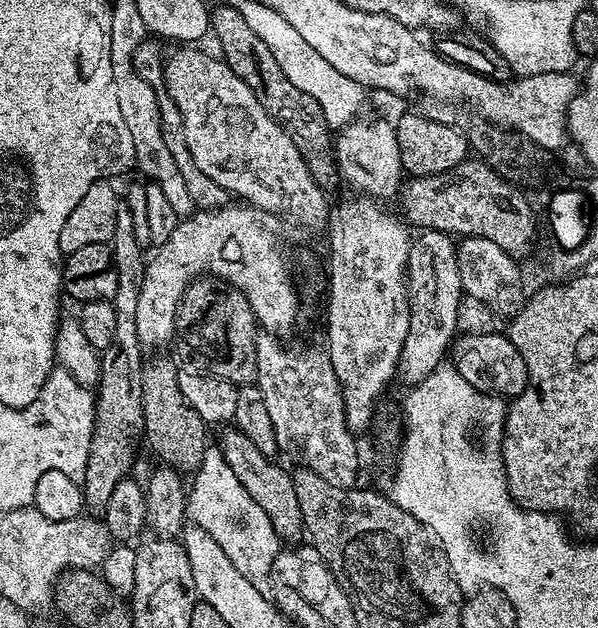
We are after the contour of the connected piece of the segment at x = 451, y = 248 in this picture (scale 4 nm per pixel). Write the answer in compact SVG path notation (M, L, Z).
M425 230L421 236L409 245L409 264L407 267L407 297L409 299L409 329L403 342L401 360L399 363L399 376L406 380L406 385L416 386L428 376L434 375L441 364L441 359L446 359L450 351L452 340L455 336L453 330L457 326L457 311L461 308L463 293L459 266L457 265L457 247L454 239L444 232Z

